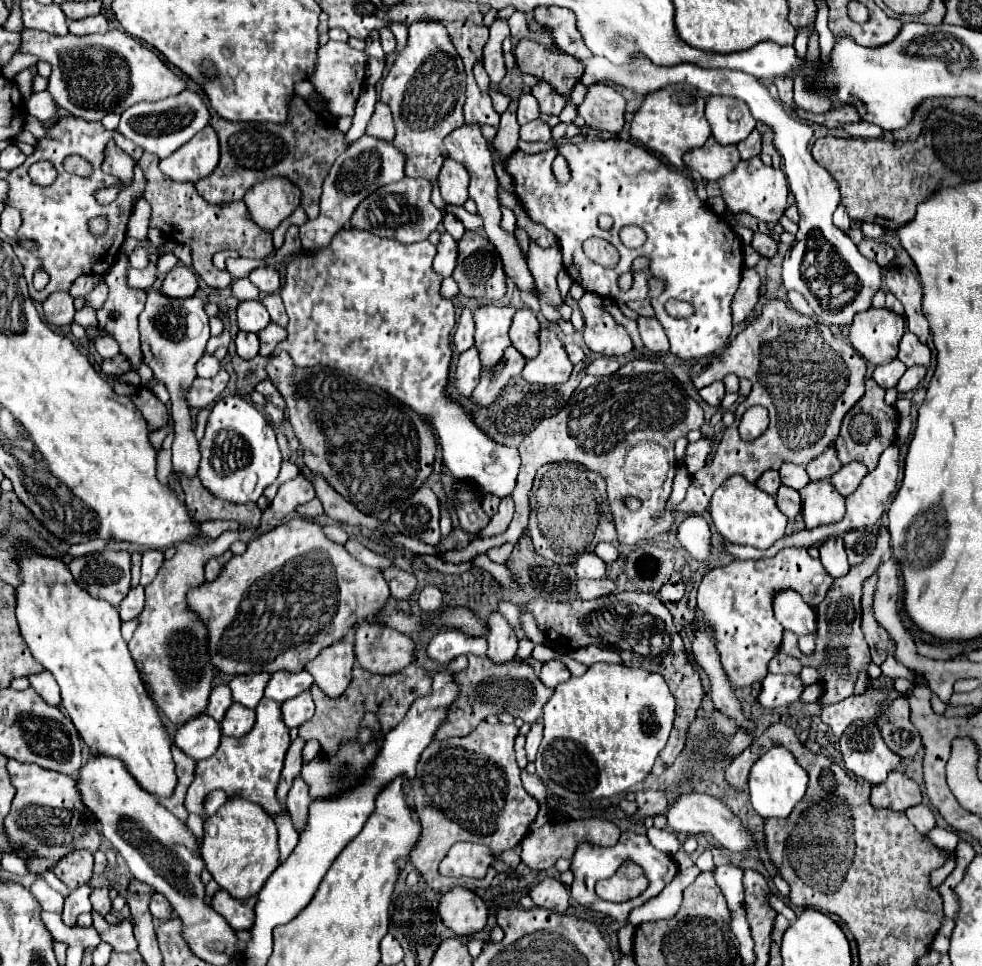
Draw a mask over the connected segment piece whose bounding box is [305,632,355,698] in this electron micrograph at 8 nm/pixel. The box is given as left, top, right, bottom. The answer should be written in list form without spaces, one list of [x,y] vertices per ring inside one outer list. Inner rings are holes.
[[[349,632],[341,642],[321,650],[321,654],[305,664],[305,670],[315,678],[315,684],[329,696],[337,698],[351,682],[351,668],[355,664],[355,638]]]

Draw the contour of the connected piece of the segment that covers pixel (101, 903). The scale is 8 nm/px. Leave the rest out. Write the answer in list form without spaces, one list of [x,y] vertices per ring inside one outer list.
[[[101,888],[95,890],[91,894],[91,902],[93,902],[93,910],[97,910],[101,916],[111,912],[111,898],[109,898],[107,890],[101,890]]]

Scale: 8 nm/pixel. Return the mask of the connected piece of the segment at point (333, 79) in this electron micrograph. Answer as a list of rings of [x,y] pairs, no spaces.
[[[329,40],[325,46],[317,50],[313,76],[309,82],[313,84],[315,92],[321,96],[323,104],[329,108],[329,112],[335,118],[354,115],[355,105],[363,88],[363,80],[365,80],[365,64],[367,64],[365,52],[351,48],[347,42]]]

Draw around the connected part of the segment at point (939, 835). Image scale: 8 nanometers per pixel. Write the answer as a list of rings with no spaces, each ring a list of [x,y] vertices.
[[[940,827],[933,828],[927,836],[935,846],[950,852],[954,851],[960,841],[958,835],[948,835],[948,830]]]

